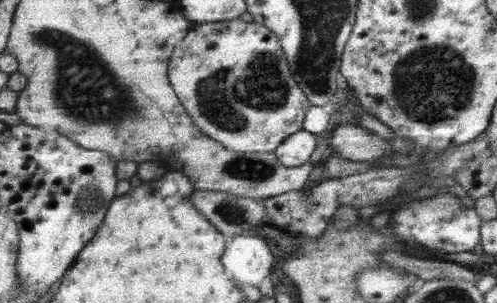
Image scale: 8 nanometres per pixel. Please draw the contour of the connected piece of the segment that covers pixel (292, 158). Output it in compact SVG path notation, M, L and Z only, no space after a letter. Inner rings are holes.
M301 130L289 136L283 144L275 148L273 153L279 159L281 165L288 167L298 167L309 161L311 155L318 146L317 135Z

